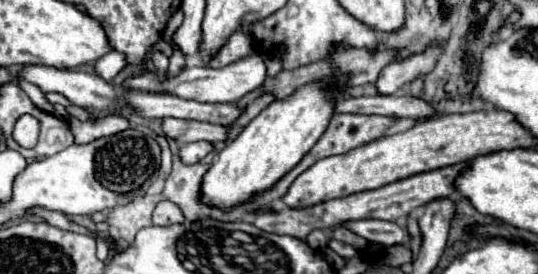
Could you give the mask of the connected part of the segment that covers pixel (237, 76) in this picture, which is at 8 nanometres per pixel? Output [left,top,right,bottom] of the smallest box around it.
[125,54,267,102]

